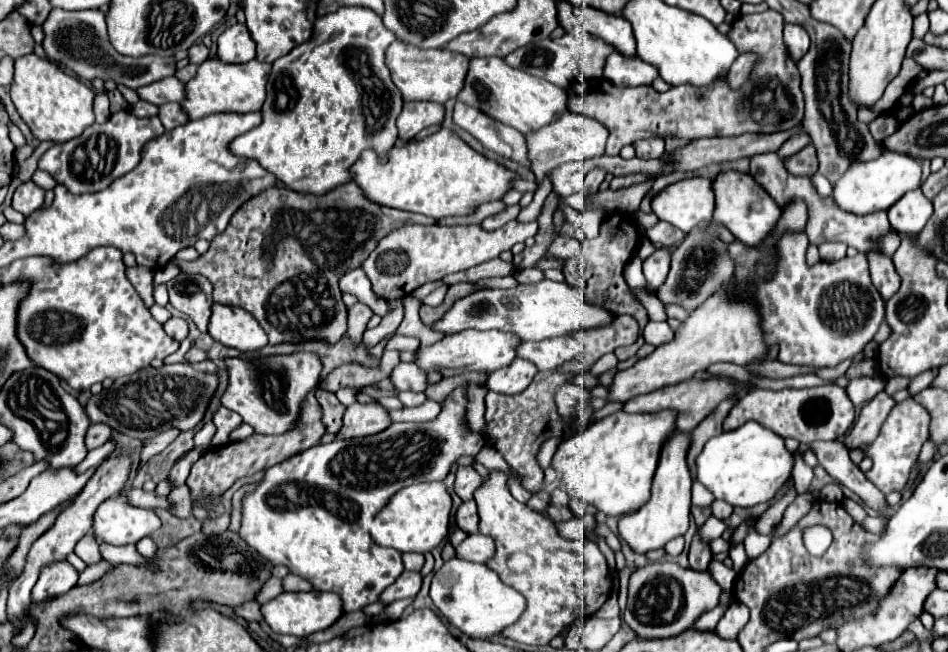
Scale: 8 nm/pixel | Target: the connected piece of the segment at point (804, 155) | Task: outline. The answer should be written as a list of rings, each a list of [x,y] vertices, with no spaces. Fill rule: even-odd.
[[[806,145],[800,153],[786,159],[784,165],[792,175],[808,175],[808,177],[812,177],[818,171],[818,159],[816,159],[814,145]]]

